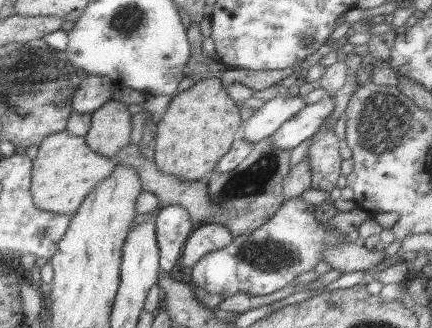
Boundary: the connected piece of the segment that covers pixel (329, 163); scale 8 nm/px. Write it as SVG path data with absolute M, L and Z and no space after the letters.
M322 124L313 136L306 151L311 172L311 188L330 192L341 176L340 163L343 160L338 155L338 149L345 143L335 137L332 126L327 128L325 124Z

